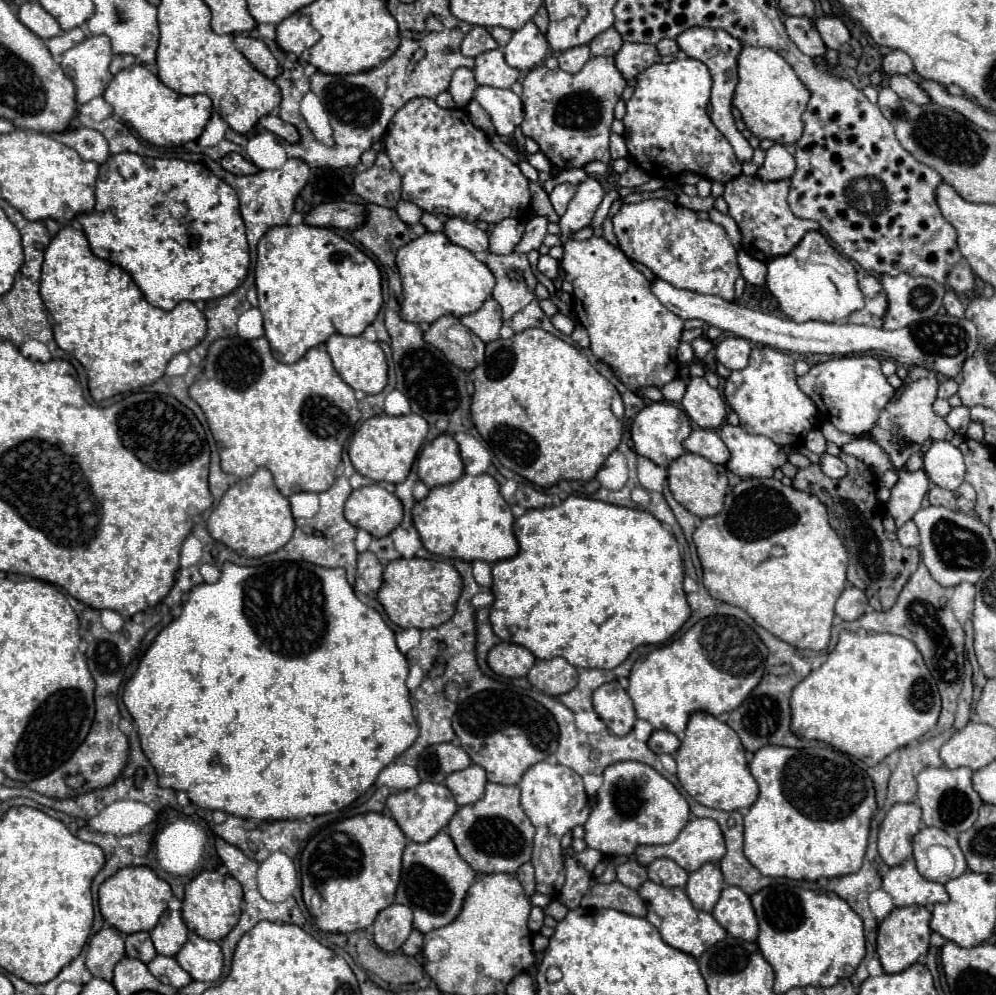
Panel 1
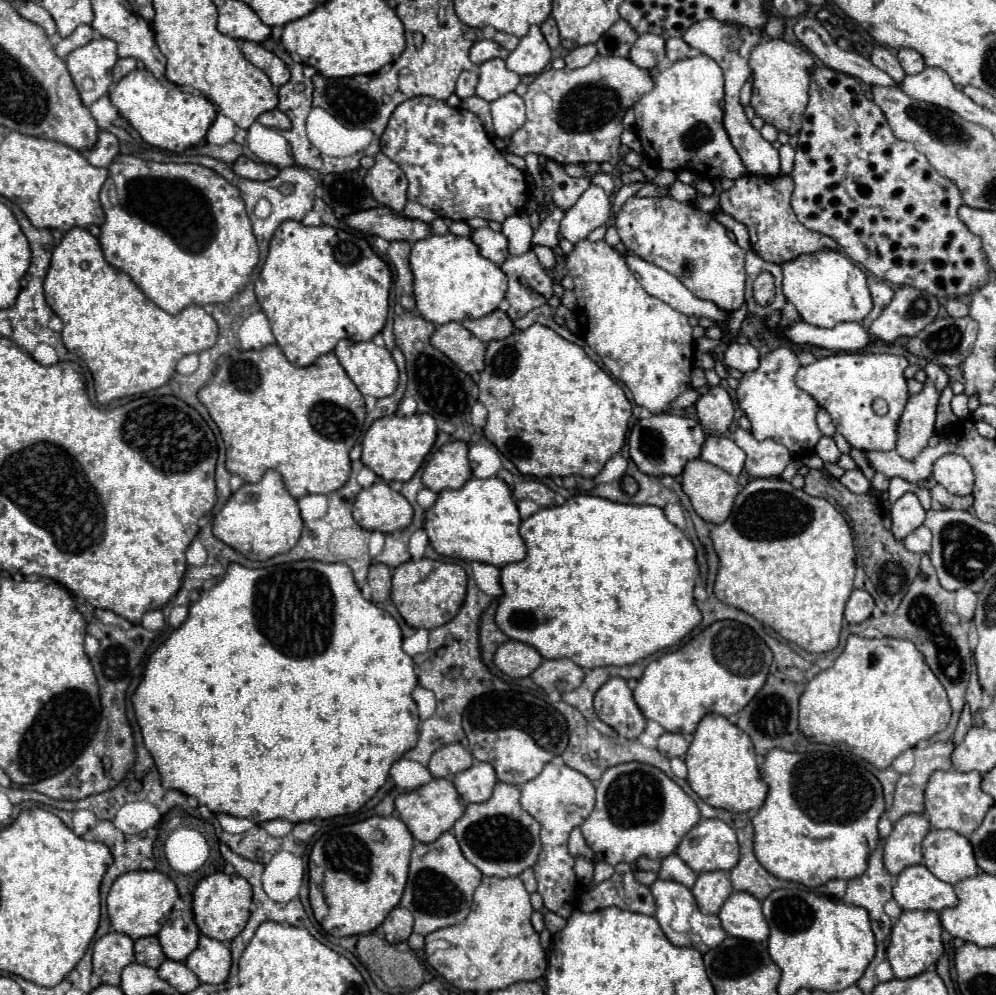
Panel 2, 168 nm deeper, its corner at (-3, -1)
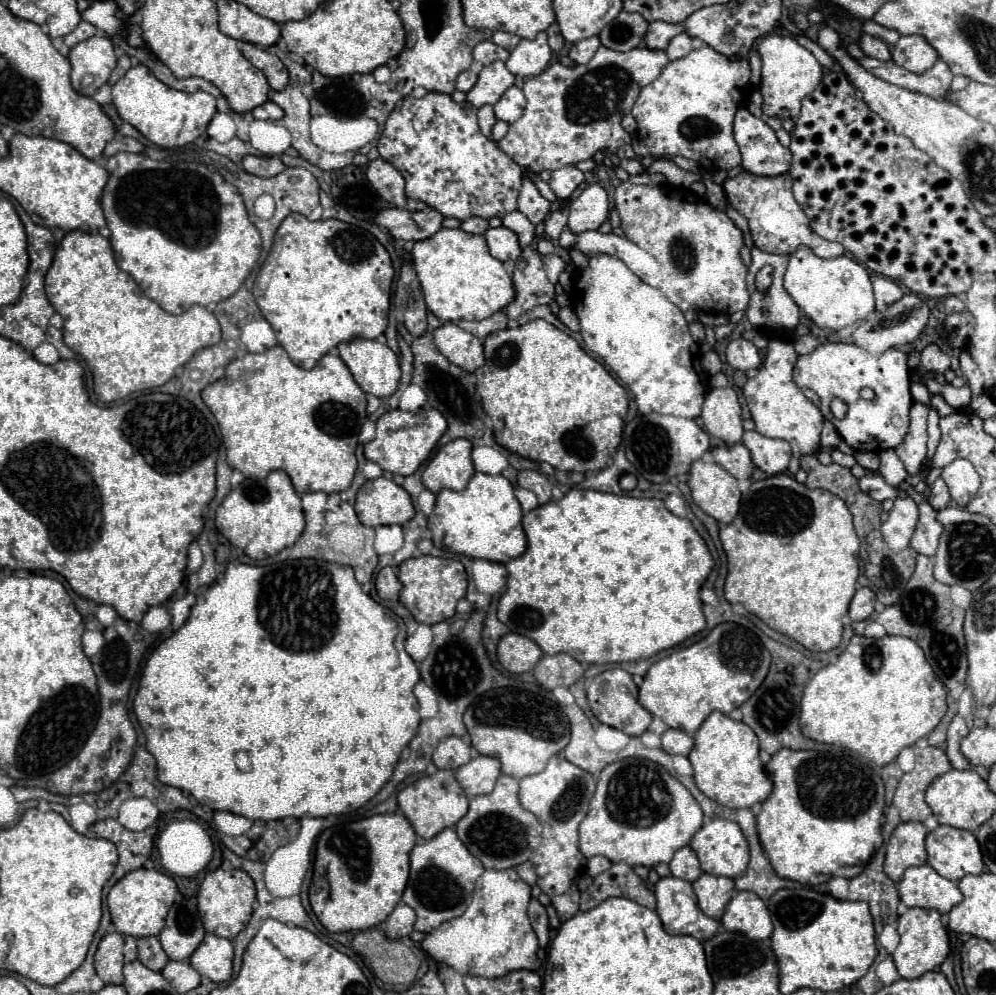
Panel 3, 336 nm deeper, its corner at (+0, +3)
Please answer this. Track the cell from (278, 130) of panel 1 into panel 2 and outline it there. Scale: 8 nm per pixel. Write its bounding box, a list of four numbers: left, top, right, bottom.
[258,109,292,129]

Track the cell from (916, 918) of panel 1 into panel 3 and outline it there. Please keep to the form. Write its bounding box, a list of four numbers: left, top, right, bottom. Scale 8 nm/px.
[891,907,949,979]

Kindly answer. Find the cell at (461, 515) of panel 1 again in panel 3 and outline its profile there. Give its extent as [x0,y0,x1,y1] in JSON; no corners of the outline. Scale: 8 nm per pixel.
[427,473,527,563]

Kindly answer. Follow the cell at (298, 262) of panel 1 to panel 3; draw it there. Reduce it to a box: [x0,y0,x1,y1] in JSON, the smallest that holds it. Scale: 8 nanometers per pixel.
[253,213,393,369]

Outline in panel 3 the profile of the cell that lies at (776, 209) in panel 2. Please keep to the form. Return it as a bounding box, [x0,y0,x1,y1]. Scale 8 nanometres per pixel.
[723,171,845,259]

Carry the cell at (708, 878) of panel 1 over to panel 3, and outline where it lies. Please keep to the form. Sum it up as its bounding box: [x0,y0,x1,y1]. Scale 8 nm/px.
[693,873,735,919]

